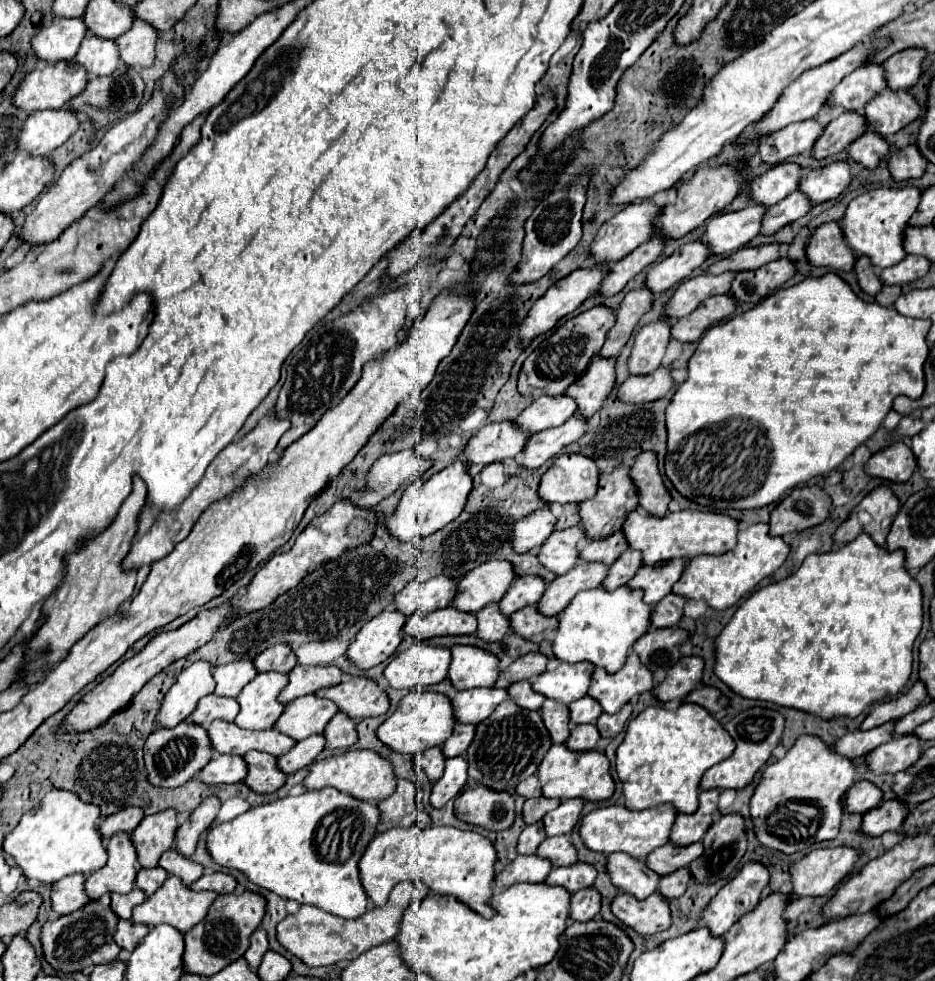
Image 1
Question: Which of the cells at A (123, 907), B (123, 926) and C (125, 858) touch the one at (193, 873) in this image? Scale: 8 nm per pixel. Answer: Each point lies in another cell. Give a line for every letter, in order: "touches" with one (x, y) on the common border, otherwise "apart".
A: apart
B: apart
C: apart

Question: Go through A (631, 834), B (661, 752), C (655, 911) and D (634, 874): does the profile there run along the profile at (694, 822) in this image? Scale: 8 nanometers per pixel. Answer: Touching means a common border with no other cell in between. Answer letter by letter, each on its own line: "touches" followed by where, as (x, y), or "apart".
A: touches (671, 828)
B: touches (695, 810)
C: apart
D: apart

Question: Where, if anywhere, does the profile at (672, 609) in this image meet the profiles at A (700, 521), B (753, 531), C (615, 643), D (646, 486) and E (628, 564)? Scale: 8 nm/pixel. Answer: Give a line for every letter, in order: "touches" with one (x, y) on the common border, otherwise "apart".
A: apart
B: touches (680, 595)
C: touches (650, 616)
D: apart
E: apart

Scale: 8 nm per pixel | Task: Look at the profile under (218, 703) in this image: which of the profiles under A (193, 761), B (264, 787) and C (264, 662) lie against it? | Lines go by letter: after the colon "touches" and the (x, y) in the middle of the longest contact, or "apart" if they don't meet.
A: touches (196, 724)
B: apart
C: apart

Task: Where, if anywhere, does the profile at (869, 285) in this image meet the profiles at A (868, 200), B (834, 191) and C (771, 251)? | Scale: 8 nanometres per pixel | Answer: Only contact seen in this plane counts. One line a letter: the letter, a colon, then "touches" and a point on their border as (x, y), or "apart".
A: touches (869, 260)
B: apart
C: apart

